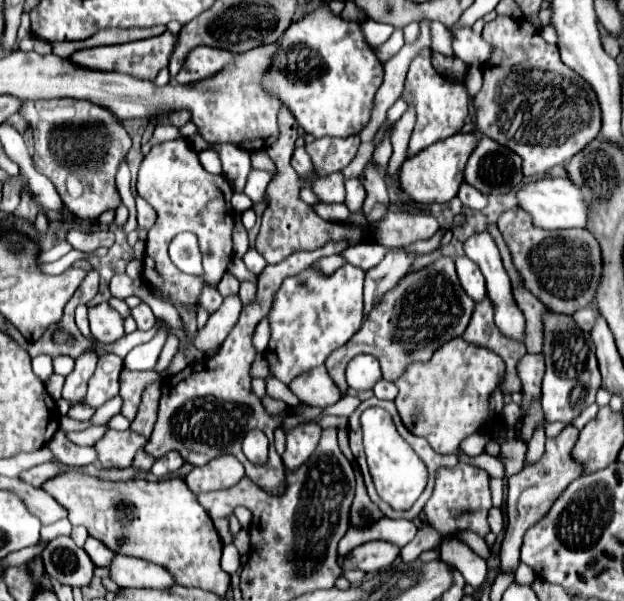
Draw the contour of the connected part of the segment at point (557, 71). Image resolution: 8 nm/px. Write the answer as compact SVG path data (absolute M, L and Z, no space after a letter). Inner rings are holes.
M496 17L492 23L484 25L484 39L496 45L492 57L482 65L484 69L484 85L476 95L478 103L478 131L482 135L500 141L500 145L520 153L522 171L526 177L538 179L556 165L568 163L576 153L580 153L588 143L592 143L600 131L600 107L590 85L578 77L572 69L568 69L558 55L556 45L548 45L540 33L526 23L524 19L516 21L510 17Z

